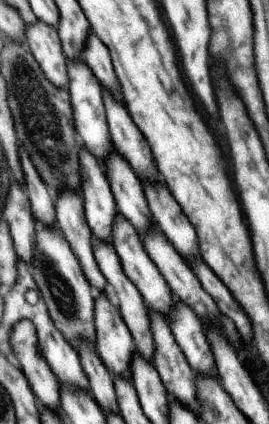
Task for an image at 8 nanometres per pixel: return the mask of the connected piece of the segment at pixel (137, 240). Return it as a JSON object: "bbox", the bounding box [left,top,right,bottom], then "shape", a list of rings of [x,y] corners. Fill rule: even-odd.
{"bbox":[110,215,173,319],"shape":[[[118,215],[118,217],[115,217],[110,242],[114,246],[115,253],[121,259],[122,269],[125,271],[126,276],[137,286],[145,304],[150,306],[150,309],[154,312],[160,313],[163,317],[169,319],[168,313],[173,308],[173,295],[170,293],[170,286],[166,284],[165,278],[146,252],[139,231],[125,218]]]}

